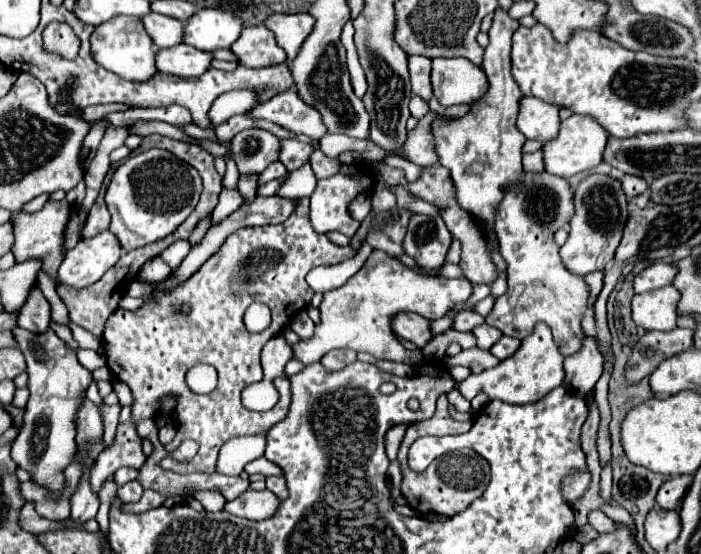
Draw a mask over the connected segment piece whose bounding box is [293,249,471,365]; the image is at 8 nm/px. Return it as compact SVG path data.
M375 249L365 265L339 289L323 295L321 323L315 325L315 335L311 339L301 339L293 345L293 357L301 363L317 363L325 353L333 349L353 349L367 351L377 359L419 363L423 354L419 350L407 350L391 329L391 321L397 313L419 313L425 319L441 319L453 305L461 305L471 295L471 283L447 277L425 277L413 269L403 267L395 257L385 251Z

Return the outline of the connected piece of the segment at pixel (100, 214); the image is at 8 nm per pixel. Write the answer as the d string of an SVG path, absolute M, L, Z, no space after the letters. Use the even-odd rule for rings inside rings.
M101 189L99 197L95 199L95 203L93 203L89 215L87 215L87 221L85 221L83 229L81 229L81 237L83 237L83 239L87 239L87 237L91 237L91 235L97 235L97 233L107 230L110 226L111 217L109 217L107 205L105 205L105 201L103 201L103 195L105 195L105 191Z

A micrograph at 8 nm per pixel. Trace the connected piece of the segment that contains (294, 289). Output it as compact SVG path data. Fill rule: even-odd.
M299 199L295 211L289 215L289 219L285 223L265 225L265 227L249 227L249 229L245 227L241 231L231 233L227 237L227 241L221 245L221 249L215 255L211 255L211 259L207 259L205 265L185 281L185 285L173 289L171 293L167 293L163 297L157 297L153 303L149 303L137 311L117 309L115 315L109 317L109 321L105 323L105 333L103 333L103 341L101 341L103 353L107 357L107 367L111 369L113 377L127 383L133 391L134 402L131 406L131 421L153 418L160 409L159 397L163 397L167 393L175 393L181 397L179 405L175 409L177 411L177 435L171 443L165 445L169 455L161 461L163 469L173 469L177 473L187 473L187 471L211 473L211 471L215 471L215 461L217 461L219 449L227 439L231 439L235 435L257 435L261 431L271 429L275 423L279 423L287 417L289 405L291 405L289 379L275 379L273 381L279 391L279 401L273 409L269 409L265 413L245 409L241 403L241 391L247 385L263 379L261 349L271 337L275 337L277 333L281 333L289 325L291 313L287 311L287 305L309 305L311 303L311 297L315 291L309 289L305 275L313 267L337 265L345 259L353 259L355 255L357 255L355 249L337 247L335 243L329 241L327 235L313 233L311 225L309 225L309 199ZM251 303L265 303L271 309L273 323L263 333L249 333L245 329L243 315ZM177 305L189 305L191 311L187 315L181 315L181 313L177 313ZM197 363L213 365L219 375L217 387L207 395L193 393L185 383L187 371ZM185 439L193 439L199 443L197 455L189 463L181 463L171 457L171 453Z

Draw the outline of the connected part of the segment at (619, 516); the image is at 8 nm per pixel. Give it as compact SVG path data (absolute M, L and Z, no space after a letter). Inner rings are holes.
M603 505L601 507L601 511L607 515L607 517L611 517L613 521L623 521L623 523L629 523L629 527L633 527L633 531L635 531L635 525L633 525L633 519L631 519L631 515L623 509L623 507L613 507L613 505Z

